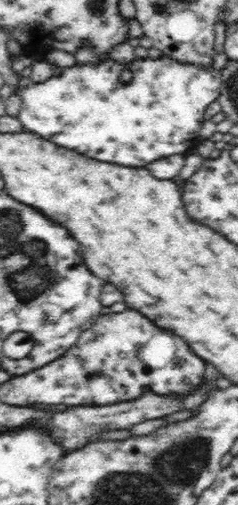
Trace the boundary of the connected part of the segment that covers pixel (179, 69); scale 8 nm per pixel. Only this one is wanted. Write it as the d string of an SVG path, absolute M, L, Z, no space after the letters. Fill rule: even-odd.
M165 54L157 59L136 57L126 66L123 63L119 63L119 61L107 59L92 64L75 63L73 66L63 68L62 70L63 72L60 75L51 76L49 79L36 84L32 83L30 86L17 91L22 101L17 119L21 121L25 130L29 130L42 138L49 139L49 141L53 141L53 143L57 143L57 145L61 145L61 147L79 151L79 153L83 153L83 155L87 155L87 157L91 157L91 159L111 161L111 163L119 163L119 165L127 165L127 167L145 167L148 163L161 159L161 157L164 158L177 154L187 155L190 151L195 150L203 140L199 135L199 129L201 129L203 121L206 120L204 113L206 112L207 106L220 96L222 80L221 72L213 68L213 66L205 68L197 64L183 63ZM123 69L132 71L132 79L129 82L121 82L119 80L119 75L121 75Z

